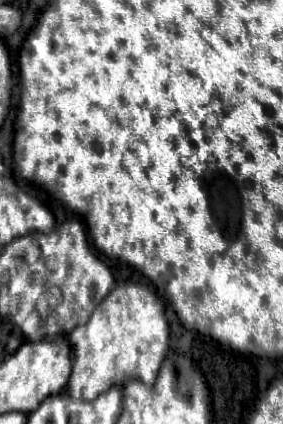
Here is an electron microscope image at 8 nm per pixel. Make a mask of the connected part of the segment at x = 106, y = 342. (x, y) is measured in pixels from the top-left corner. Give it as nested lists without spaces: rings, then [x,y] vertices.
[[[120,284],[116,286],[94,310],[92,318],[70,332],[72,344],[72,374],[68,394],[74,400],[94,400],[114,384],[124,380],[140,380],[148,386],[154,384],[158,368],[168,352],[168,322],[164,302],[152,286],[146,284]]]

